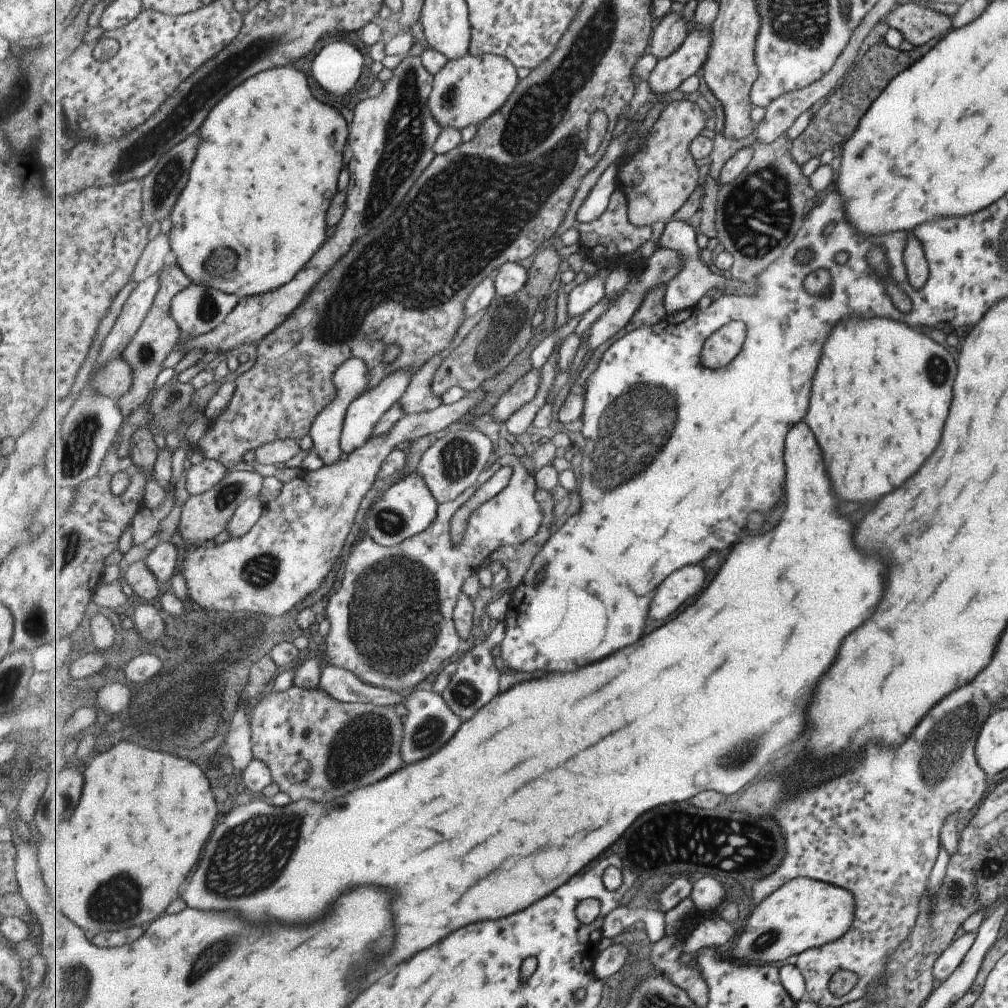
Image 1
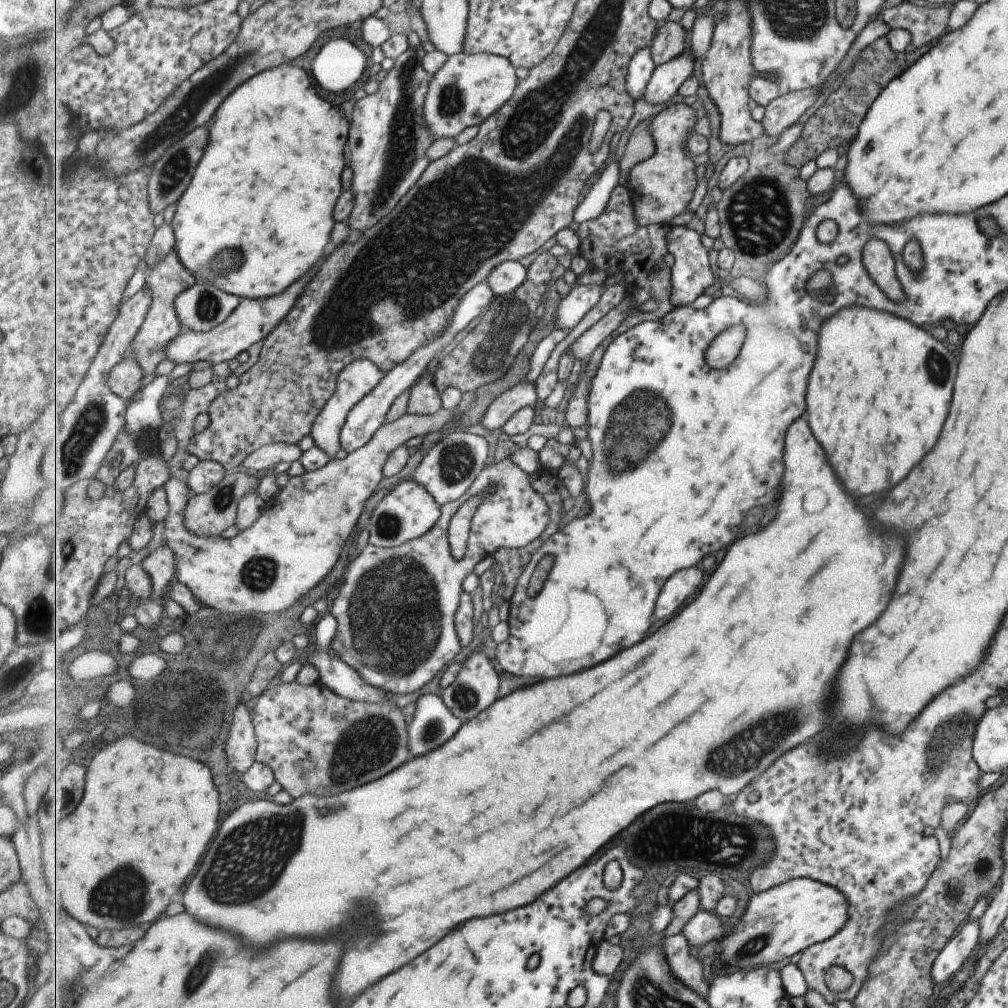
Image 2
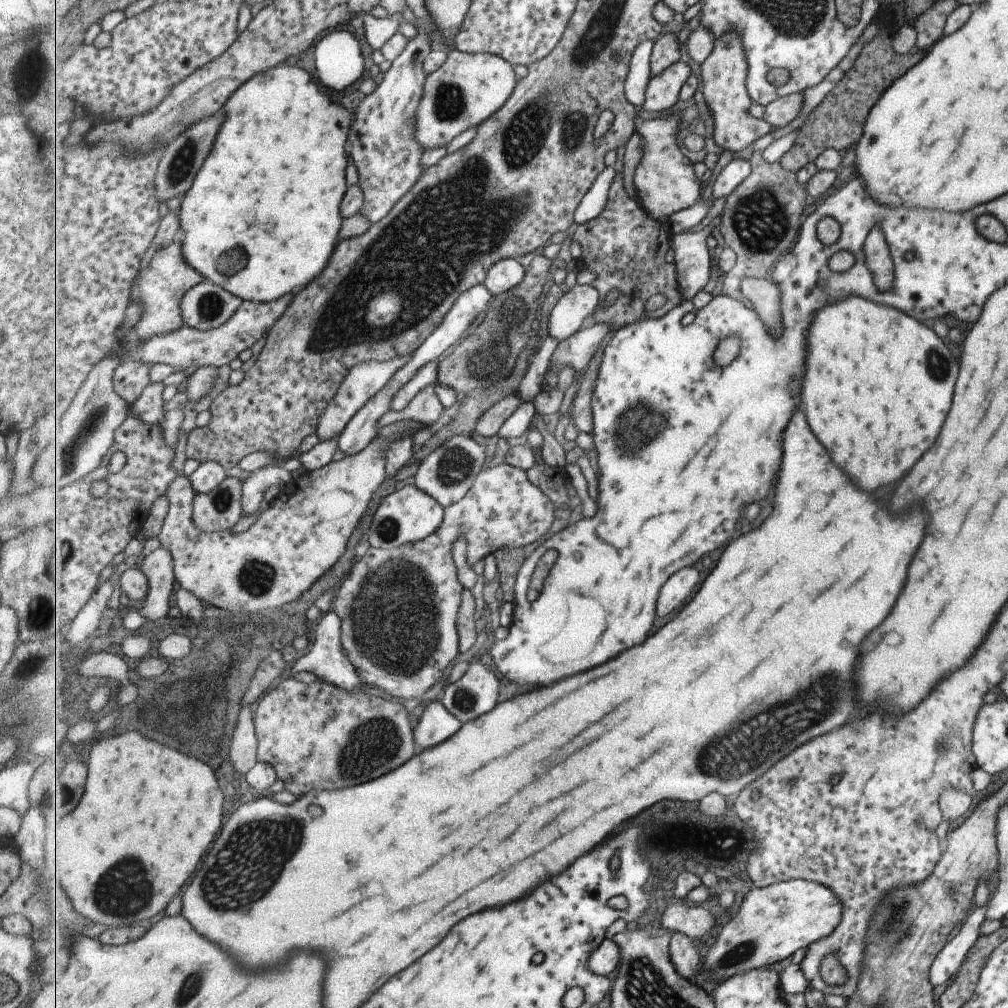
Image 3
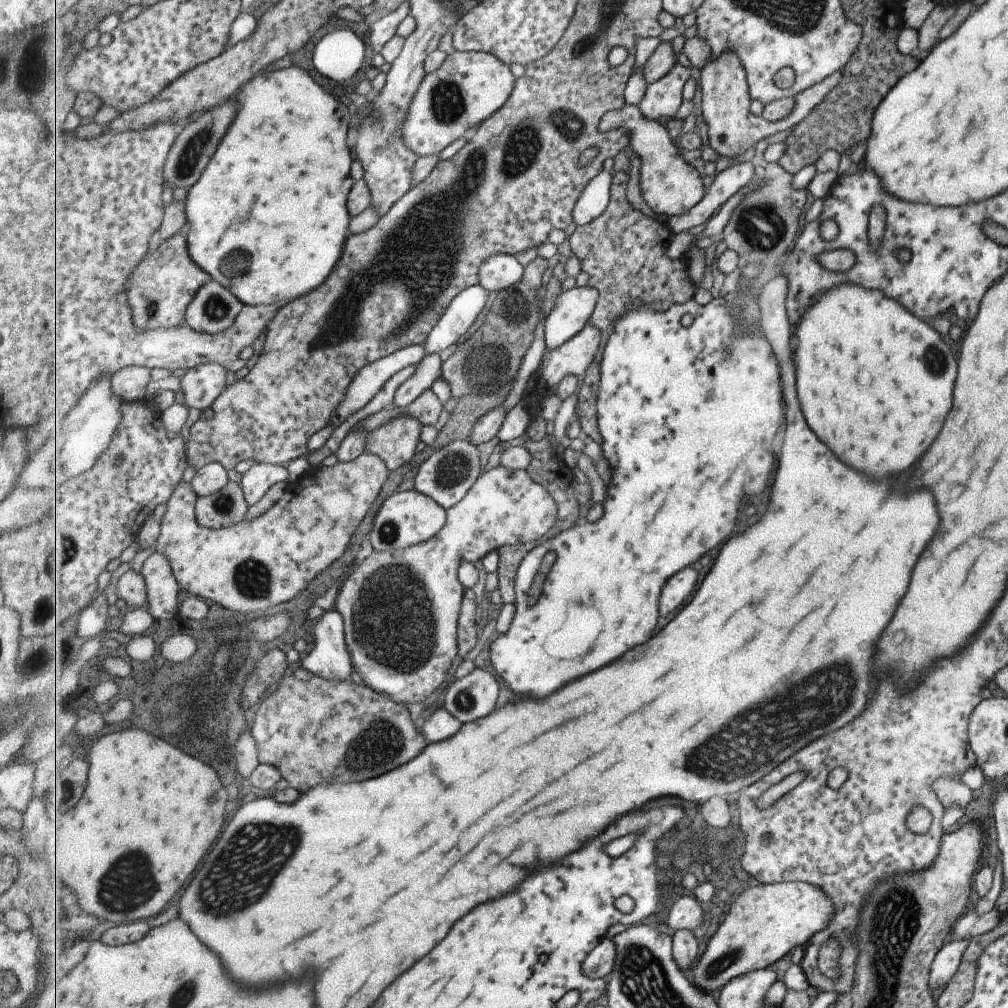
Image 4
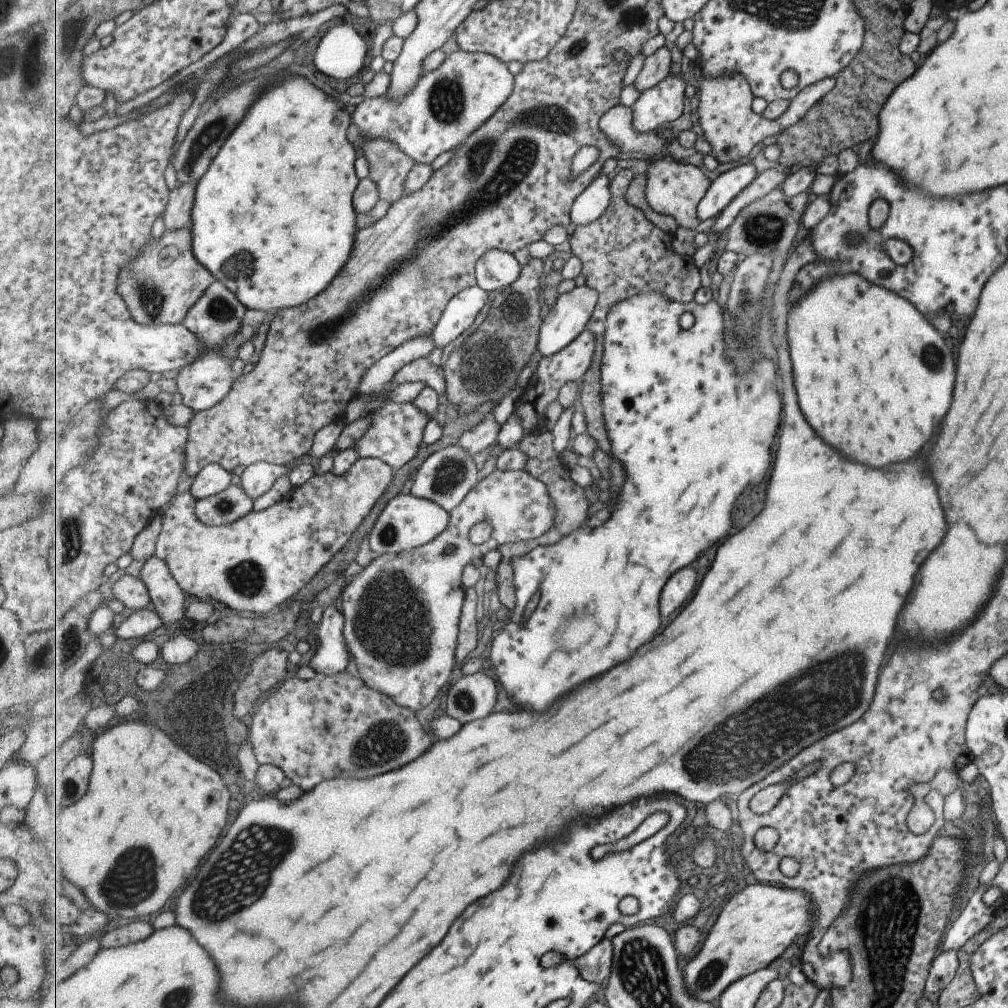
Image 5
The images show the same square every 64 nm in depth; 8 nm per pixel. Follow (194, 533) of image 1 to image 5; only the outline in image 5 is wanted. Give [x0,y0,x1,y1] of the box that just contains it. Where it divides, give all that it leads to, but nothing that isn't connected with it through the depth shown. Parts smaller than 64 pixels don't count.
[196,484,253,526]

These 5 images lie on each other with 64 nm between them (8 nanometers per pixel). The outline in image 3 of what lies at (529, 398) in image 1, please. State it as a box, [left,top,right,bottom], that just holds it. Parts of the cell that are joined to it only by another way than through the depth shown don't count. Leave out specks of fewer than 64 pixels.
[475,393,524,437]

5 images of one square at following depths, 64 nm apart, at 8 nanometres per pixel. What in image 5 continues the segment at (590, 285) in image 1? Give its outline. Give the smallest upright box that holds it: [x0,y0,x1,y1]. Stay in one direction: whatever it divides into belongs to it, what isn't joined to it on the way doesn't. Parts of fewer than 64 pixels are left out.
[540,284,599,356]

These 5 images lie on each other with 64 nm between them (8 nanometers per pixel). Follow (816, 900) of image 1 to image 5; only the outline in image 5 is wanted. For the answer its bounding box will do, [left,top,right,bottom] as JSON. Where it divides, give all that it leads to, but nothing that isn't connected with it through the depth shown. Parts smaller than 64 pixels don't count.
[685,883,817,1003]

